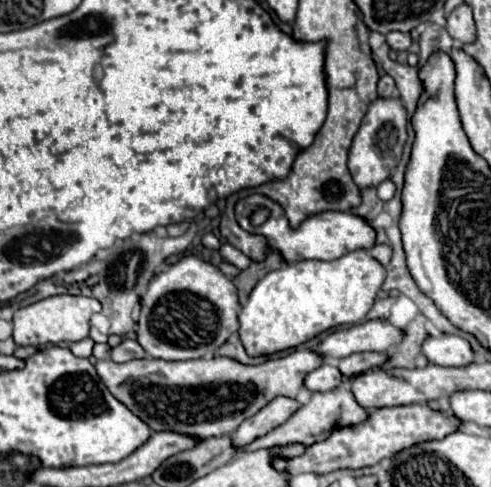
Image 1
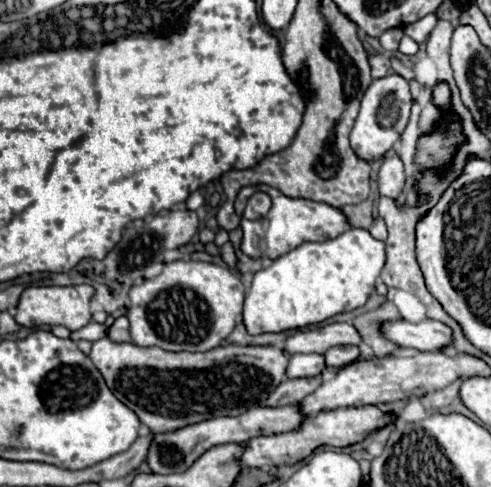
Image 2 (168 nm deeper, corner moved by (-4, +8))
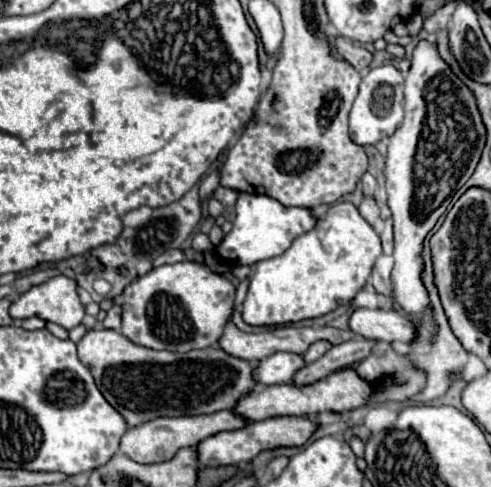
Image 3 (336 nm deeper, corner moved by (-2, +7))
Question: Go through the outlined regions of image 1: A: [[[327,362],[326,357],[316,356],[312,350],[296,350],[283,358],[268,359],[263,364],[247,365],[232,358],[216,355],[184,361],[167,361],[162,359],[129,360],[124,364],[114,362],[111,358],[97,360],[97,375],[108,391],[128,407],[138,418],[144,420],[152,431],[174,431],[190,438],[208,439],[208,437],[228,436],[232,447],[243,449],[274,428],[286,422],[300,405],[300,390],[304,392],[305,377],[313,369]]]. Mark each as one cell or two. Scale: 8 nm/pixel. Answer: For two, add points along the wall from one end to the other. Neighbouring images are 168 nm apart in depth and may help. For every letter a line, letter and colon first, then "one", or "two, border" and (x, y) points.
A: two, border (297, 399), (283, 395), (274, 397), (255, 414), (248, 417), (228, 436)

